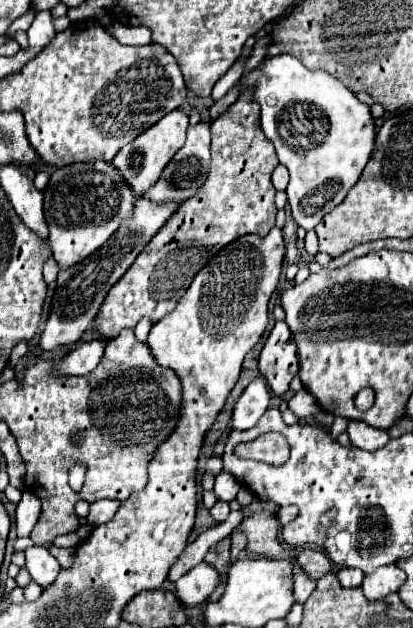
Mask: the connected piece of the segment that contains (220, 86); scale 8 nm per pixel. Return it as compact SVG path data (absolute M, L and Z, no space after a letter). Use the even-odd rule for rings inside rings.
M238 58L228 72L216 82L211 92L211 98L214 101L221 99L235 85L243 74L247 60L248 58Z

